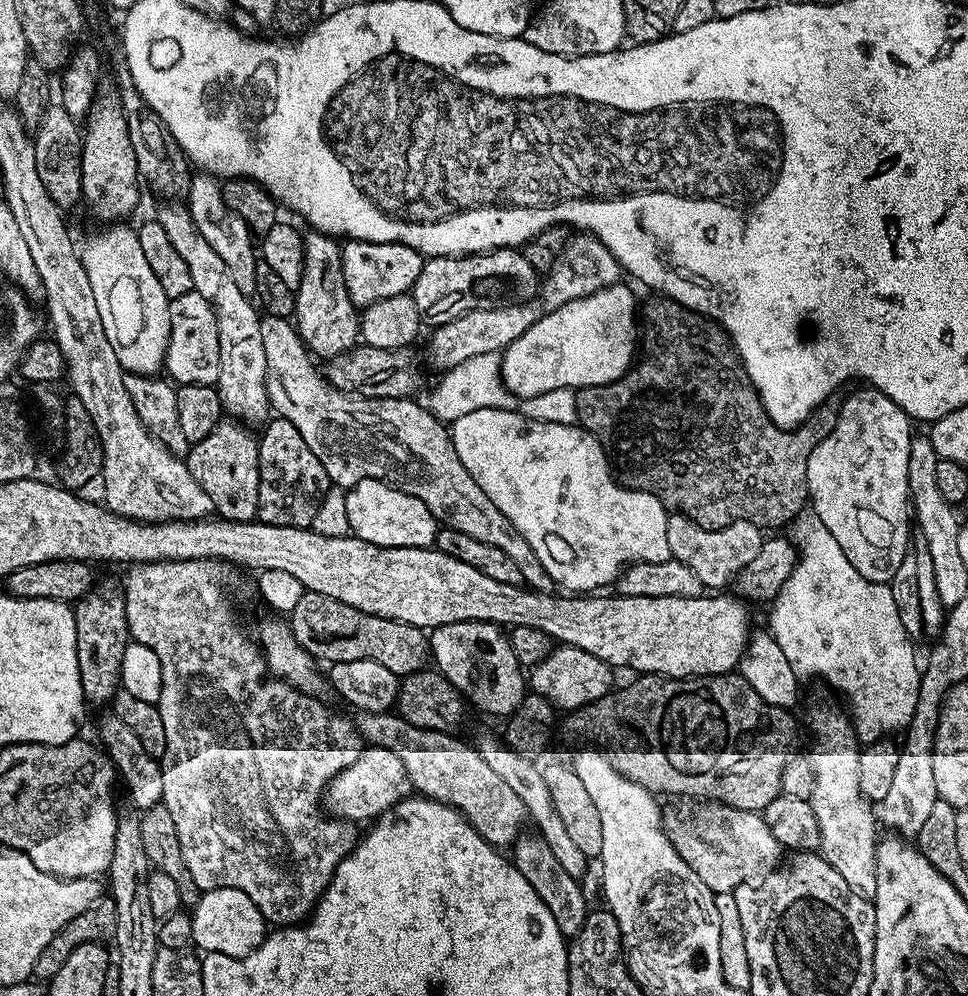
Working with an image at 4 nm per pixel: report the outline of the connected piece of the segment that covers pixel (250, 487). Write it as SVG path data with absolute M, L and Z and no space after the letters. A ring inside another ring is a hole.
M232 418L221 419L206 438L193 443L186 453L186 463L194 482L210 494L213 509L225 520L256 520L260 445L243 423Z

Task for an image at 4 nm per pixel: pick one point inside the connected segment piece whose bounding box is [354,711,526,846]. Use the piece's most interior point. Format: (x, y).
(438, 766)

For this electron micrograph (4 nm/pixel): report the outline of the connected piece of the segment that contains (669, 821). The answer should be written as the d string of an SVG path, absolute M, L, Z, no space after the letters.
M708 802L704 809L702 808L672 808L663 813L664 831L668 833L670 842L674 850L678 850L680 857L687 862L690 870L710 886L714 893L730 892L735 893L741 884L749 879L751 872L756 872L759 868L768 870L775 869L781 863L780 855L782 849L780 843L770 834L770 826L766 826L763 815L758 812L747 812L746 810L737 810L737 808L728 808L719 802Z

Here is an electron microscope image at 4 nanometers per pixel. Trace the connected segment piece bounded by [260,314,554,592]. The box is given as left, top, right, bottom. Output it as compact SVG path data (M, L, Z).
M261 315L260 330L262 350L266 354L266 386L271 411L279 419L294 422L298 434L306 438L306 446L310 446L310 450L318 454L318 462L326 466L326 474L333 485L347 490L353 488L359 480L382 480L406 494L414 494L414 498L426 502L430 514L434 514L434 518L443 527L462 530L462 534L470 534L470 538L478 538L478 542L506 550L506 554L510 554L510 558L514 558L517 563L520 579L527 587L534 588L537 592L553 591L550 574L546 574L542 562L538 562L536 552L522 538L522 534L518 534L506 514L502 514L502 510L498 510L498 506L490 502L486 490L482 490L482 486L478 486L478 482L470 478L470 470L462 466L462 458L458 458L454 450L449 429L423 403L415 404L417 401L412 398L371 400L365 396L349 396L347 392L339 392L324 379L321 369L312 365L313 357L305 348L291 319Z

